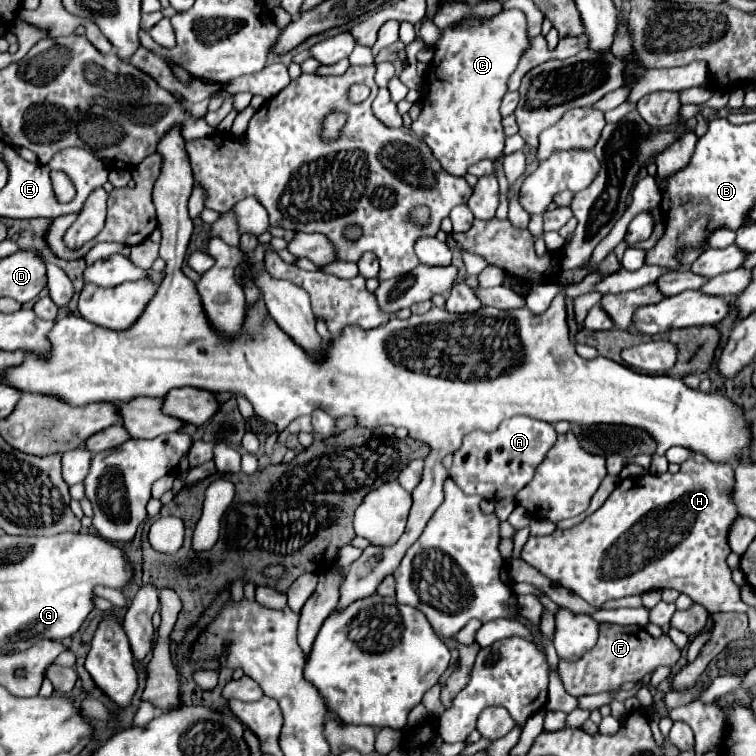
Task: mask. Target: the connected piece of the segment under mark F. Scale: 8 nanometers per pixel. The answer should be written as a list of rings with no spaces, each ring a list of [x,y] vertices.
[[[601,624],[599,640],[579,662],[559,662],[559,674],[565,690],[579,698],[585,694],[599,694],[609,690],[619,690],[625,682],[639,682],[645,674],[655,672],[657,666],[675,666],[681,652],[669,636],[659,636],[657,640],[647,634],[641,626],[615,626]]]

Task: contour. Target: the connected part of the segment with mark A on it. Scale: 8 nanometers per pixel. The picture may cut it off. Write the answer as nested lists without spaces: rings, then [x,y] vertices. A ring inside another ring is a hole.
[[[515,416],[499,424],[495,432],[467,434],[463,446],[453,454],[449,476],[459,482],[459,488],[467,494],[479,494],[489,500],[511,498],[533,478],[537,466],[543,462],[555,440],[557,432],[551,424],[527,416]]]

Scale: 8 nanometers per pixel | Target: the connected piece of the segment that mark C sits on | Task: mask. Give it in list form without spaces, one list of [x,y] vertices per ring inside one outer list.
[[[517,8],[501,10],[487,20],[461,20],[441,30],[441,38],[433,46],[433,60],[425,72],[427,94],[411,130],[431,148],[449,174],[465,176],[471,164],[485,158],[495,160],[503,154],[505,134],[499,104],[507,92],[509,76],[529,46],[527,18]]]

